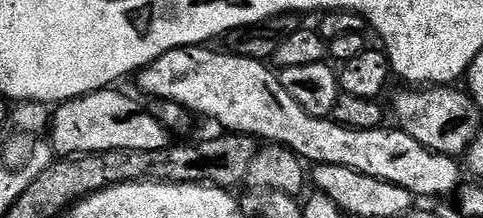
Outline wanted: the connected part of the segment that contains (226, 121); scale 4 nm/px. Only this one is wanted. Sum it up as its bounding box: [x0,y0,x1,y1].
[135,46,462,198]

